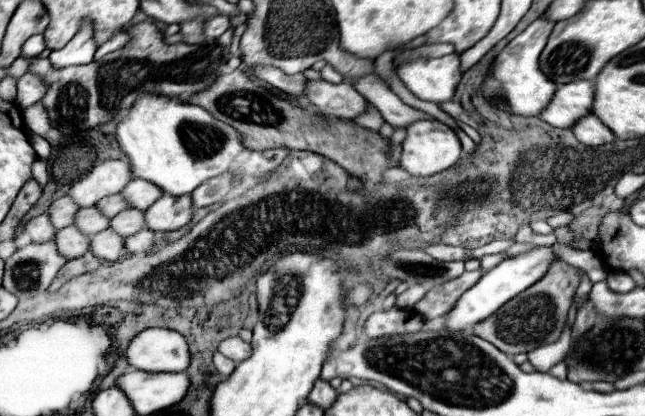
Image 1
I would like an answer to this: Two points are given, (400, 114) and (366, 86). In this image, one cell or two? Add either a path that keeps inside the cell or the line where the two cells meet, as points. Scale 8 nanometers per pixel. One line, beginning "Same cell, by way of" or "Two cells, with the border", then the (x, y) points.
Same cell, by way of (385, 100)

